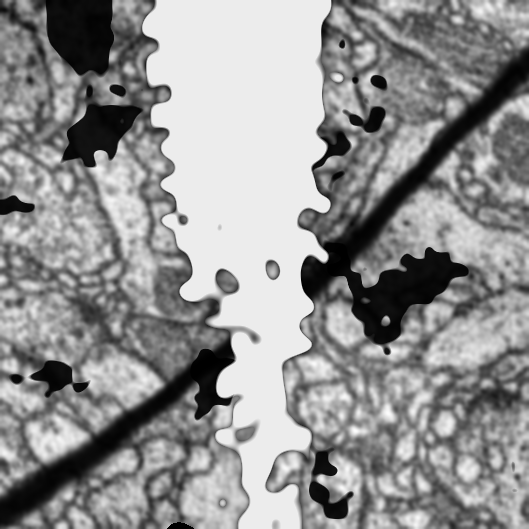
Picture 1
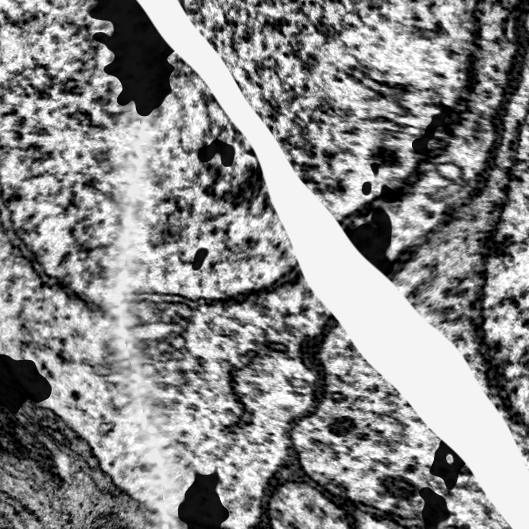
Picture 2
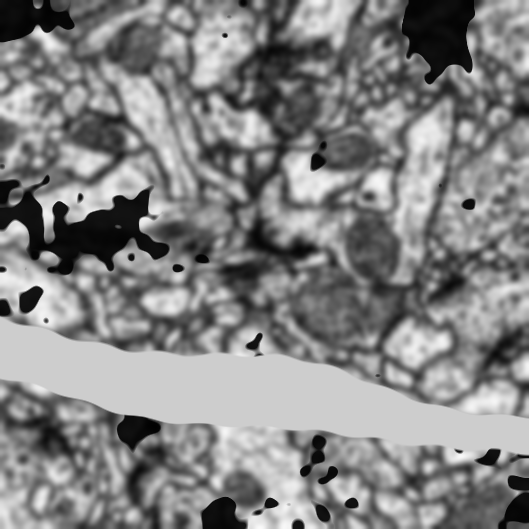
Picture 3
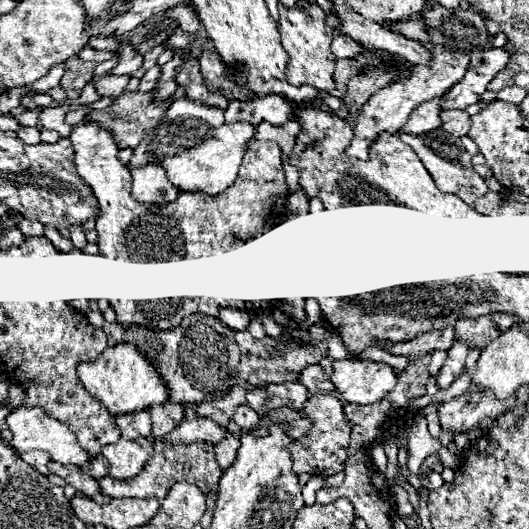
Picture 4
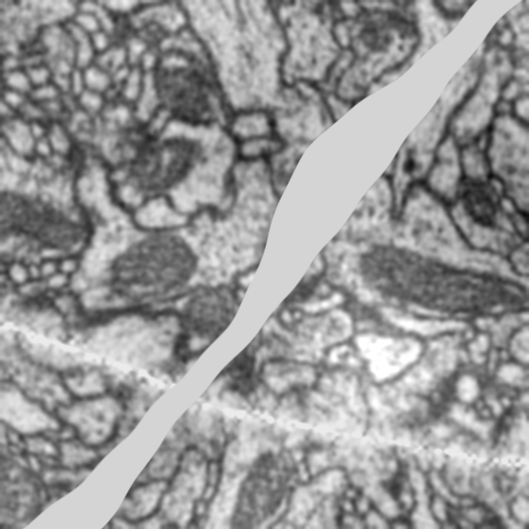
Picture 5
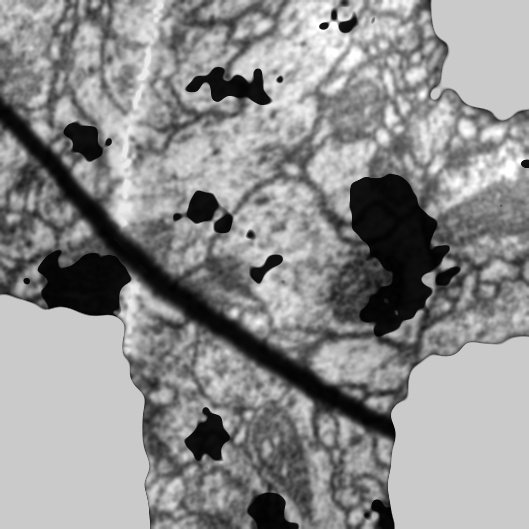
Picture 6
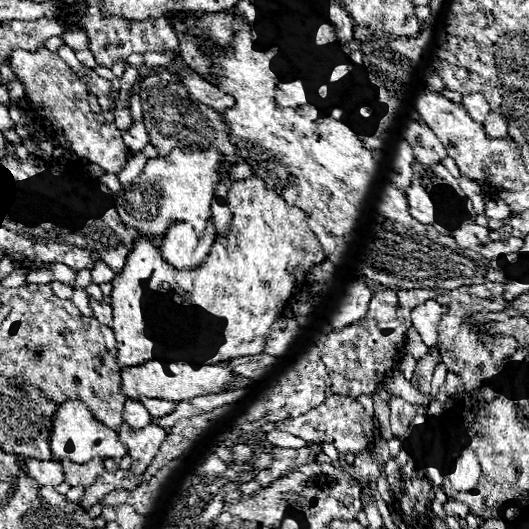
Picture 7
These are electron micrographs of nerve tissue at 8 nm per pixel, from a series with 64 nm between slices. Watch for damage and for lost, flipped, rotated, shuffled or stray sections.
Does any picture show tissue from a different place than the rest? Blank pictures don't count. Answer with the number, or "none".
2

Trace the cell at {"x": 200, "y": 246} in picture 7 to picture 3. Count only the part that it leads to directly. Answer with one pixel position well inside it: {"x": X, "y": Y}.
{"x": 376, "y": 193}

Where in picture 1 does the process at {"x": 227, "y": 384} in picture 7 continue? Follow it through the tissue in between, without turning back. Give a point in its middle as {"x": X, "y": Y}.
{"x": 134, "y": 386}

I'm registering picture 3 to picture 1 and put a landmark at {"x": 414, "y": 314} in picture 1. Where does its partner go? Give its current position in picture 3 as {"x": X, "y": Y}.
{"x": 108, "y": 288}

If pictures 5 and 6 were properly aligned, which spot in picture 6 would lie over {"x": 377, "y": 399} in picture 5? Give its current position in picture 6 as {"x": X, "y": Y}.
{"x": 184, "y": 349}

